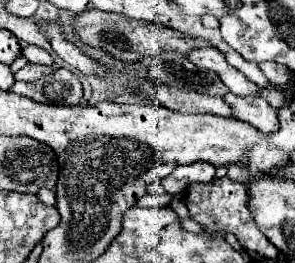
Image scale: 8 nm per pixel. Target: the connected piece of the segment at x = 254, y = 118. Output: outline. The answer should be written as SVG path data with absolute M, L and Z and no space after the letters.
M234 93L224 95L226 103L230 103L234 111L234 119L250 123L264 135L278 131L278 109L272 109L262 97L258 95L248 95L248 97L238 97Z

